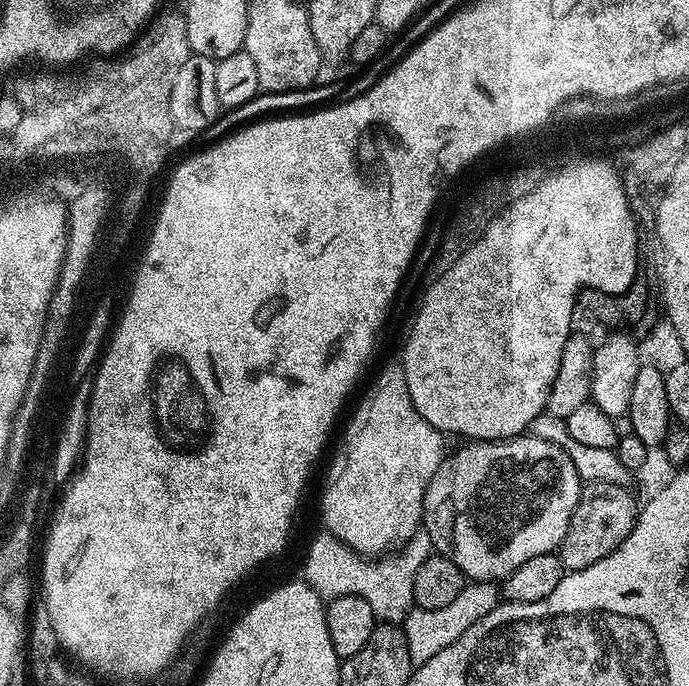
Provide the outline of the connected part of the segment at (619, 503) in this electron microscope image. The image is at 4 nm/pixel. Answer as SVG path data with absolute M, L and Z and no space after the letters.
M591 481L580 489L580 501L574 506L574 514L570 518L570 526L566 530L566 538L562 538L558 555L565 573L586 570L586 566L594 566L606 554L610 554L632 533L636 524L638 500L628 493L623 484L614 482Z

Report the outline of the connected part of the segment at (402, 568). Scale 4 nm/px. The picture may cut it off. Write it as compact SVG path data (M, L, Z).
M324 530L308 548L302 578L325 602L353 594L355 597L366 599L377 621L384 624L398 624L414 606L414 576L433 552L432 539L426 532L420 530L405 544L401 551L402 556L394 554L389 558L375 560L363 558L352 548L346 547L336 536Z

